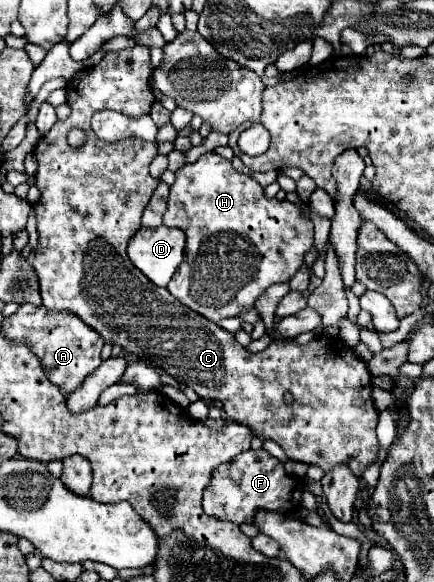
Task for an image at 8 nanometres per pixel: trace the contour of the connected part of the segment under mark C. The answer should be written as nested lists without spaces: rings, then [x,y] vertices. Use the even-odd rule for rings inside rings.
[[[135,45],[131,49],[123,49],[123,51],[109,51],[97,65],[93,67],[87,67],[83,71],[79,71],[73,79],[67,81],[67,105],[71,107],[71,115],[65,119],[65,121],[59,121],[53,125],[53,129],[39,139],[37,147],[35,147],[35,157],[37,157],[37,163],[39,163],[39,169],[37,169],[37,187],[41,191],[41,199],[35,203],[35,213],[37,213],[37,231],[39,231],[39,245],[35,249],[35,257],[33,257],[33,267],[39,275],[39,283],[41,283],[41,297],[43,297],[43,305],[47,309],[55,309],[55,311],[71,311],[75,313],[77,317],[81,317],[87,325],[91,325],[99,335],[103,335],[105,341],[109,343],[117,343],[121,345],[127,353],[135,353],[139,357],[145,357],[145,361],[153,367],[159,367],[163,371],[167,371],[171,377],[175,377],[177,381],[183,381],[185,385],[189,385],[201,399],[205,401],[221,401],[223,403],[223,409],[227,411],[227,417],[231,421],[237,421],[237,423],[243,423],[243,425],[249,425],[253,429],[253,433],[261,439],[261,441],[275,441],[277,445],[283,447],[283,451],[287,453],[287,457],[295,457],[295,461],[301,461],[301,463],[307,463],[307,465],[319,465],[323,471],[331,471],[335,465],[347,465],[355,477],[359,477],[363,473],[365,467],[369,467],[375,457],[377,457],[377,451],[379,451],[379,443],[377,443],[377,435],[375,435],[375,427],[377,427],[377,419],[379,419],[379,413],[373,405],[373,399],[371,399],[371,373],[367,369],[367,365],[355,355],[355,351],[351,347],[347,347],[343,341],[339,341],[337,337],[329,337],[329,335],[319,335],[315,339],[311,339],[307,345],[297,345],[295,341],[274,340],[259,353],[249,353],[245,347],[241,347],[233,335],[225,329],[221,329],[217,323],[211,323],[207,321],[205,317],[193,313],[191,309],[187,309],[179,299],[175,299],[167,289],[163,287],[157,287],[157,285],[151,285],[151,281],[147,281],[147,277],[143,277],[143,273],[139,273],[139,269],[135,269],[135,265],[131,265],[129,257],[127,257],[127,241],[135,235],[135,229],[141,227],[141,215],[143,215],[143,209],[147,205],[147,201],[151,199],[155,187],[159,185],[159,179],[153,179],[149,175],[149,163],[157,157],[157,143],[153,141],[143,141],[139,137],[127,137],[127,139],[121,139],[121,141],[115,141],[115,143],[107,143],[107,141],[101,141],[97,139],[97,135],[93,133],[93,129],[89,127],[91,123],[91,117],[95,111],[103,111],[103,109],[113,109],[113,111],[119,111],[127,117],[141,117],[141,115],[147,115],[155,103],[155,95],[153,95],[153,89],[149,85],[149,79],[151,79],[151,73],[153,73],[153,65],[151,65],[151,57],[149,57],[149,49],[147,47],[141,47],[141,45]],[[73,127],[83,127],[85,133],[87,133],[87,143],[79,149],[71,149],[67,145],[67,133],[69,129]],[[285,393],[291,393],[293,395],[293,403],[285,403],[283,397]]]

